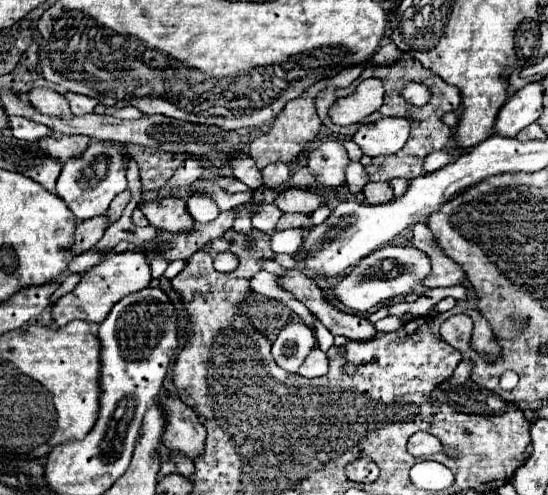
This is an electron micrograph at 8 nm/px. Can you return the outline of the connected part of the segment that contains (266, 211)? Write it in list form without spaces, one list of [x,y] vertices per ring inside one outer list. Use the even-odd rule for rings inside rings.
[[[266,204],[266,206],[262,206],[262,208],[258,210],[256,218],[252,218],[252,226],[254,226],[256,230],[262,230],[262,232],[270,232],[270,234],[274,234],[274,230],[276,230],[276,222],[278,222],[278,216],[280,216],[278,208],[276,208],[274,204]]]

